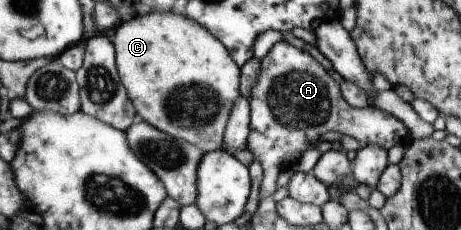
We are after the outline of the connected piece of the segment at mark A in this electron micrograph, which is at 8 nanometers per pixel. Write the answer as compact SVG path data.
M283 41L271 48L269 54L262 58L263 70L253 92L251 92L251 134L249 149L261 164L260 201L273 195L279 186L281 172L287 166L293 167L307 150L313 149L321 136L327 132L340 132L355 138L360 148L364 146L383 146L391 150L399 144L406 149L413 144L413 139L405 124L379 108L359 108L351 106L343 98L341 86L333 76L319 64L309 52L295 48L293 44Z

